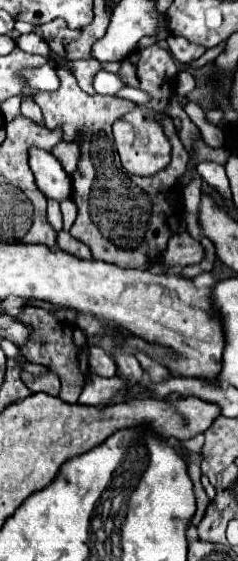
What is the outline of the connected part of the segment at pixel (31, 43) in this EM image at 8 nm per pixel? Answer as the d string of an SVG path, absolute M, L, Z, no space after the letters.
M28 32L28 34L22 34L20 38L18 38L18 46L22 46L22 50L24 52L32 52L32 54L42 54L42 56L46 56L50 62L54 62L54 66L62 66L60 62L56 62L56 60L52 60L50 58L50 46L44 42L44 38L38 34L38 32Z

